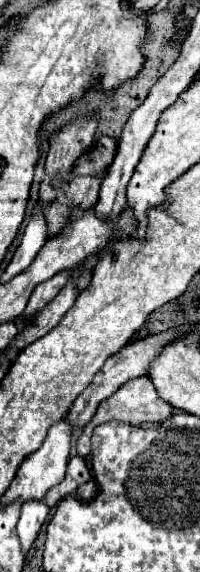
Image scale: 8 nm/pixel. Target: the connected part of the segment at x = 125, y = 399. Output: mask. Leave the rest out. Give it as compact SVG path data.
M144 375L142 377L136 377L136 379L130 379L124 387L120 387L112 397L108 397L106 401L102 401L100 403L100 407L98 407L98 411L96 411L96 415L94 415L94 419L84 427L84 431L82 431L82 435L80 435L80 439L78 439L78 443L76 443L76 447L78 447L78 455L80 457L86 457L88 453L90 453L90 437L92 437L92 431L94 431L94 427L98 427L98 425L102 425L102 423L108 423L108 421L124 421L124 423L132 423L132 425L140 425L140 423L158 423L158 421L164 421L164 419L168 419L172 415L172 407L168 407L168 403L164 403L160 397L158 397L158 393L156 393L156 389L152 387L152 383L148 383L148 379L144 379Z

